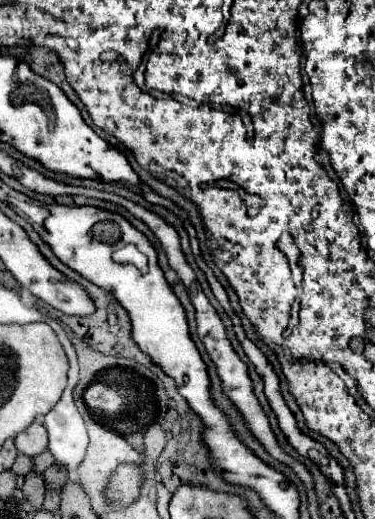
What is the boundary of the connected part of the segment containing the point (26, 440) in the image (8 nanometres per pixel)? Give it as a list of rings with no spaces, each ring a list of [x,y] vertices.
[[[32,422],[24,432],[20,432],[16,436],[16,448],[20,454],[26,454],[26,456],[36,456],[40,452],[46,450],[46,444],[48,444],[48,432],[44,428],[42,422]]]

